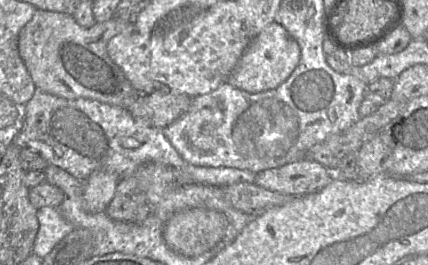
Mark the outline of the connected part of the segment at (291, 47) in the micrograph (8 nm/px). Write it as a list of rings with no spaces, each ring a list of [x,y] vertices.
[[[273,22],[264,28],[250,43],[227,82],[249,93],[259,93],[277,88],[286,81],[299,64],[301,49],[288,31]]]

